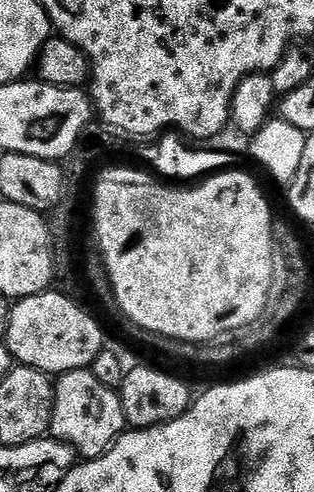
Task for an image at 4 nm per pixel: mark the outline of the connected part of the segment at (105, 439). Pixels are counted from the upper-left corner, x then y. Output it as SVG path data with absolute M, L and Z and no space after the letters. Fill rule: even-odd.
M92 370L66 371L56 376L53 388L52 438L72 447L82 460L98 459L113 448L114 441L127 430L121 396L95 377Z

